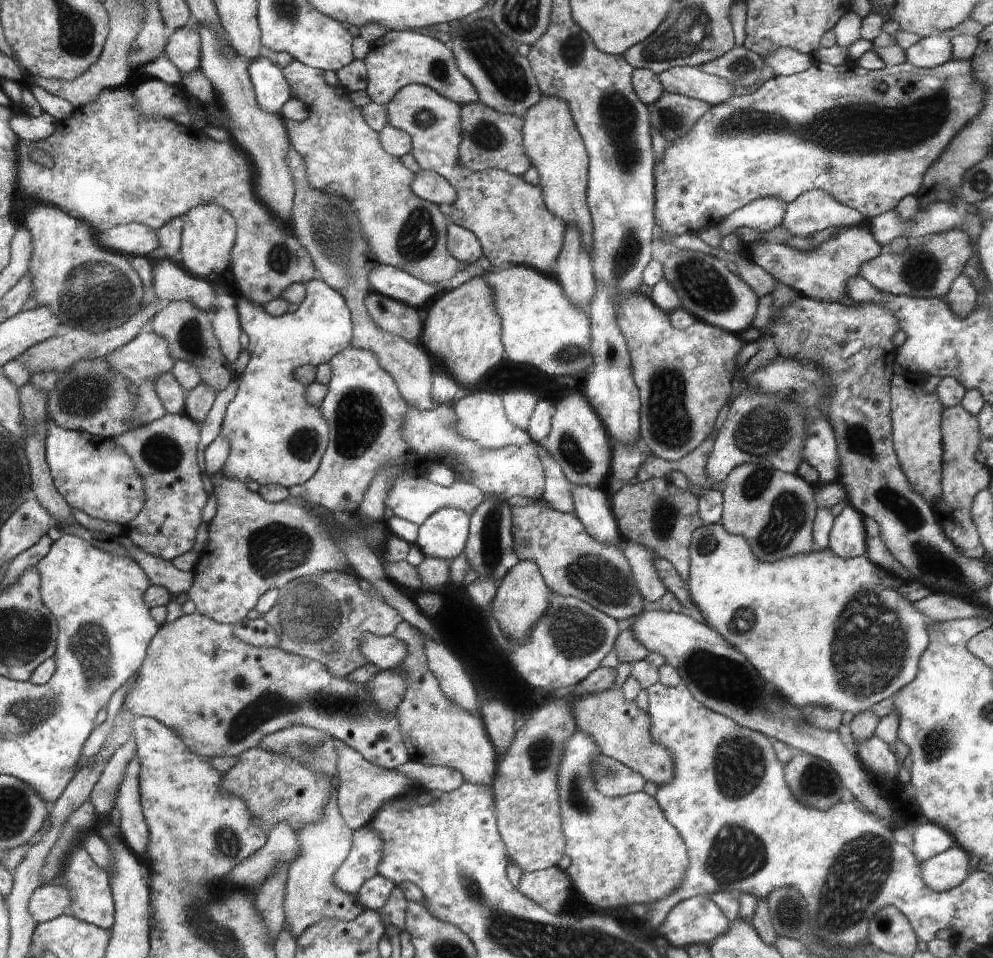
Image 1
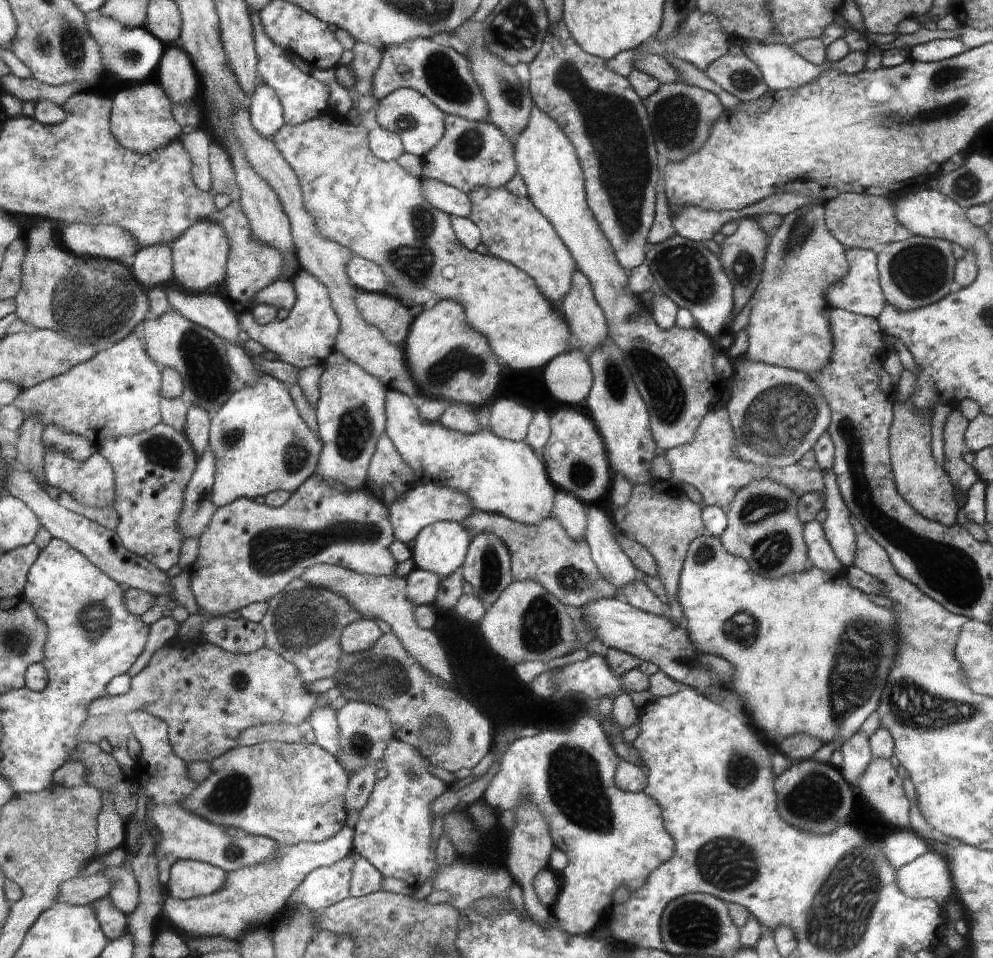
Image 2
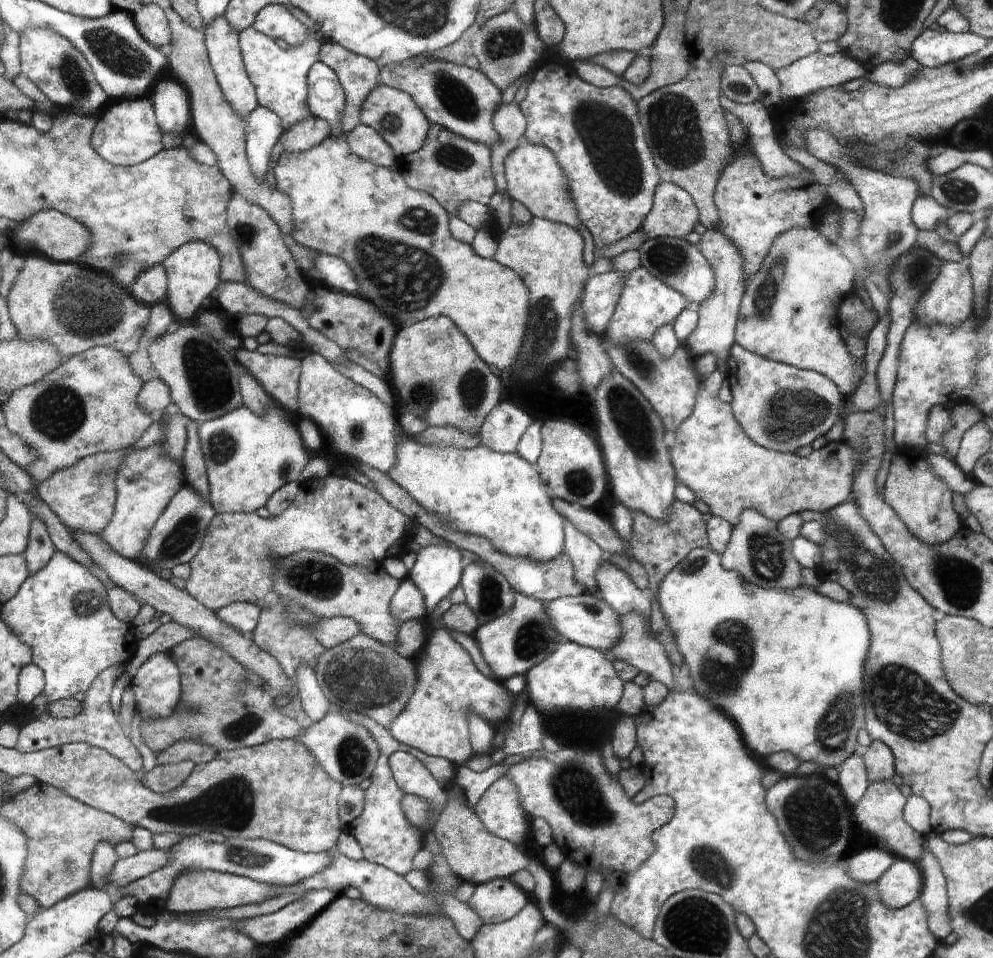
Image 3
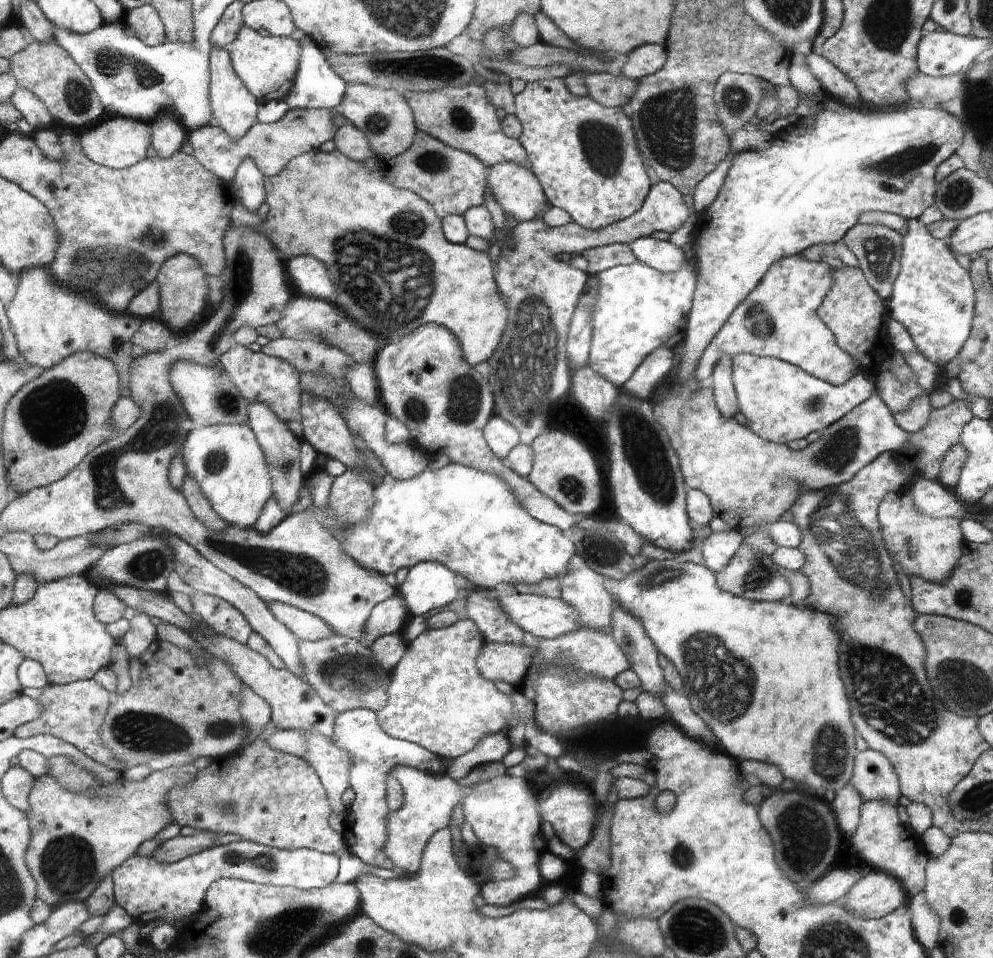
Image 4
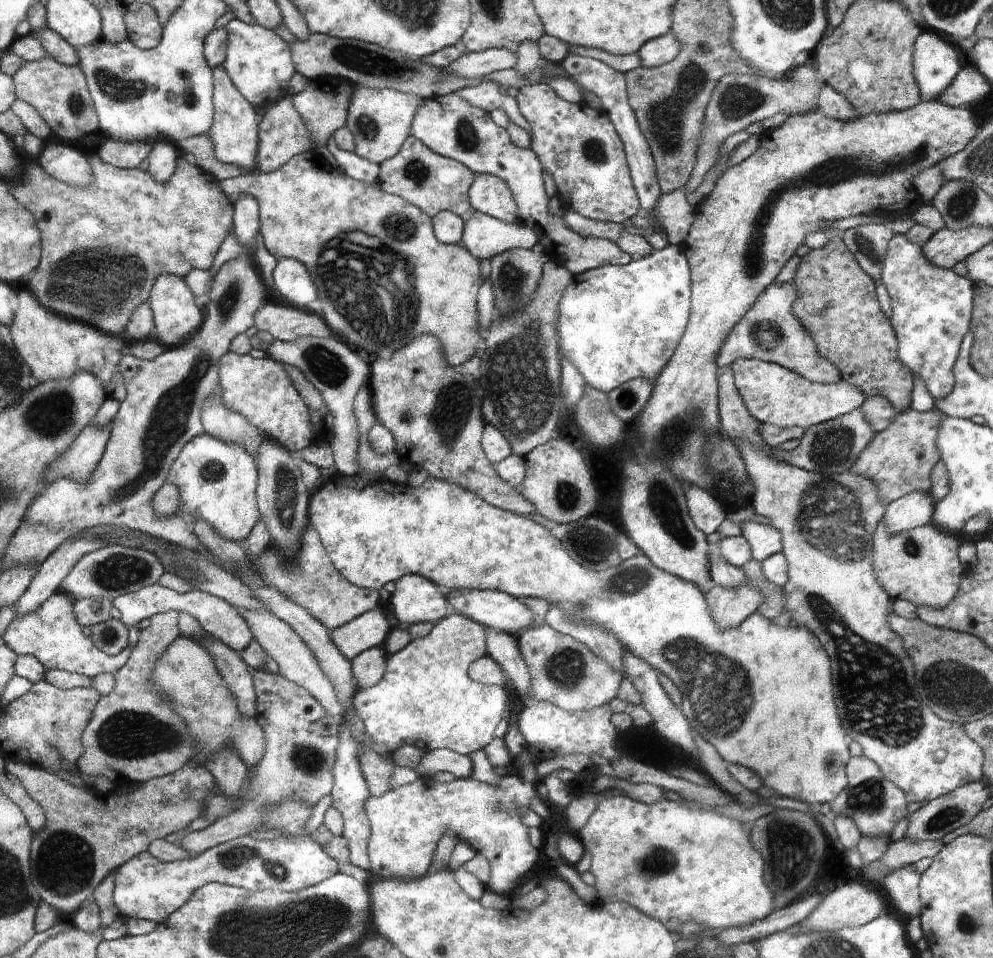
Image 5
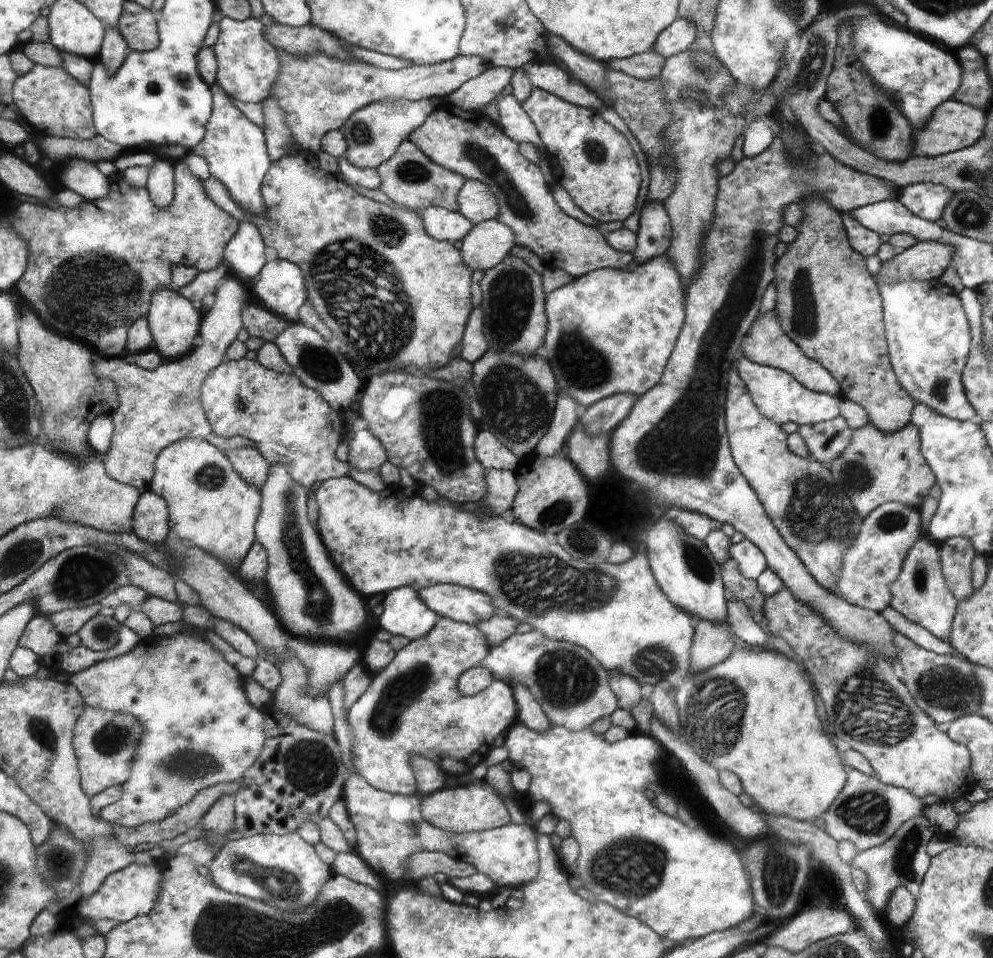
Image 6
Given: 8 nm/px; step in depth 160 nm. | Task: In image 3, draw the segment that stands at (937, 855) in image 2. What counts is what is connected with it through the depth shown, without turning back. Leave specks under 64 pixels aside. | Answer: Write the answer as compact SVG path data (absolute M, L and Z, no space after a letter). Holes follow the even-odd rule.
M898 859L875 883L881 901L892 910L918 902L923 889L923 872L914 861Z

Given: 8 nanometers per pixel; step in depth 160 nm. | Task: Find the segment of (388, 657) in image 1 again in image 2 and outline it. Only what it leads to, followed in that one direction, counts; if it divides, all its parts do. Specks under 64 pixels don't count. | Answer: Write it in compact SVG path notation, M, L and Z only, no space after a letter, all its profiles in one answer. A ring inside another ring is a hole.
M362 619L352 623L342 634L343 652L352 654L370 650L382 635L380 627L372 619Z

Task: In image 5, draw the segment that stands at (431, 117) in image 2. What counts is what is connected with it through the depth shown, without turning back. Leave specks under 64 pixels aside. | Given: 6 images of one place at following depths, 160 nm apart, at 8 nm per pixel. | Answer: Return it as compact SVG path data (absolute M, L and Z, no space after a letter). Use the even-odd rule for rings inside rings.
M360 85L354 86L346 124L355 140L354 152L376 164L392 158L400 150L404 140L411 135L415 114L424 102L425 100L418 95L396 89L369 89Z

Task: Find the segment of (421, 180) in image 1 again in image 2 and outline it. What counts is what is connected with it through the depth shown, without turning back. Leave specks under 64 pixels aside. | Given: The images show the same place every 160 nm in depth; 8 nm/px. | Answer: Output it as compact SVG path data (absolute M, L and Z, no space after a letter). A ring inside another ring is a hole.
M424 176L421 180L424 196L437 209L448 213L452 218L464 218L471 214L472 203L468 198L468 194L441 180Z

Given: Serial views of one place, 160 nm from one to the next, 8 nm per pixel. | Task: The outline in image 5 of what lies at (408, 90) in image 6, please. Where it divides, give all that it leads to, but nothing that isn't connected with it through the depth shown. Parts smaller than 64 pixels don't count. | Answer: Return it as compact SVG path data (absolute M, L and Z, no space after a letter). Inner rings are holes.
M498 47L486 51L476 51L461 56L456 62L446 67L459 75L473 79L502 69L511 69L518 61L517 51ZM318 77L311 80L310 87L305 91L291 96L294 108L309 126L309 131L315 142L314 149L317 149L317 146L327 146L327 140L333 135L333 132L347 124L347 110L351 104L353 90L354 85L345 79Z

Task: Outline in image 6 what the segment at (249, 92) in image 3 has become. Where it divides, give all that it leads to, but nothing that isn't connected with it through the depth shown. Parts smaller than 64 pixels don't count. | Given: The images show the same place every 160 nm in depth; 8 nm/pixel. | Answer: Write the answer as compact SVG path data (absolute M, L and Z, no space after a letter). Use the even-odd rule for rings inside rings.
M218 83L210 87L214 94L213 109L206 123L205 135L190 149L190 152L202 155L207 160L212 178L219 180L227 188L237 206L263 217L265 211L263 180L272 163L270 153L267 151L266 134L236 108L230 96Z

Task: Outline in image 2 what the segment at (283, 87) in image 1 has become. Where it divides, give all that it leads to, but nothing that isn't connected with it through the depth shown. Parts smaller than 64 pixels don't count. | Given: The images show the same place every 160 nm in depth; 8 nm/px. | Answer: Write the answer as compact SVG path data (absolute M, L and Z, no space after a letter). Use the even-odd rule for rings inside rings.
M259 82L249 98L248 109L253 127L263 137L272 137L285 126L283 105L272 85Z

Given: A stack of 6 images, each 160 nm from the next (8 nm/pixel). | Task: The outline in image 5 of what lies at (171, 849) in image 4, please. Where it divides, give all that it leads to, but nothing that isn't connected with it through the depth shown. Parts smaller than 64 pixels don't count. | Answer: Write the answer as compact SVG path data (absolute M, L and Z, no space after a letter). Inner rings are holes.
M251 669L251 675L258 700L254 719L265 732L267 750L255 768L249 770L246 784L249 790L244 806L238 812L216 819L205 829L186 833L177 842L188 854L199 855L253 830L264 830L263 816L282 799L300 799L315 806L320 798L334 790L334 764L343 716L329 715L307 688L288 680L279 672Z

